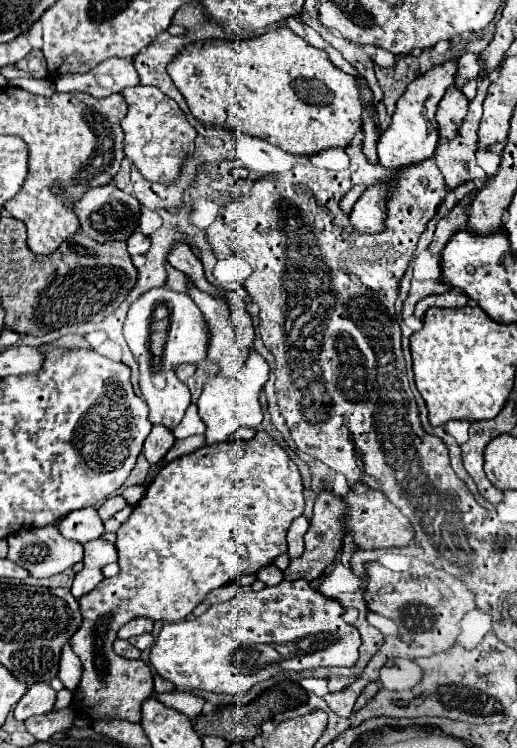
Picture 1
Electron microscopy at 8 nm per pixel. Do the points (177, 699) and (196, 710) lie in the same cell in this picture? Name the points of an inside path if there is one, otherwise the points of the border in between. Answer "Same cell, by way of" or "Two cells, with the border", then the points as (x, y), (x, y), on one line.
Same cell, by way of (187, 701)

